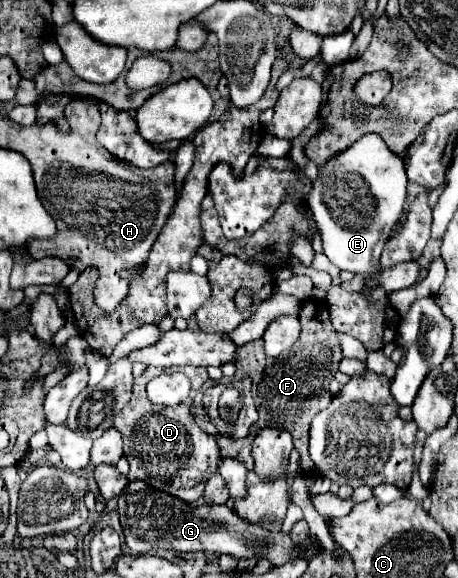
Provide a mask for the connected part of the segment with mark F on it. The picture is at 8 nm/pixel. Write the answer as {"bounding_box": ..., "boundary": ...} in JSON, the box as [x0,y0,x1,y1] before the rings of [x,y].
{"bounding_box":[215,300,343,472],"boundary":[[[315,300],[303,302],[299,320],[301,320],[301,328],[303,328],[301,338],[287,354],[281,354],[277,358],[267,356],[263,352],[263,340],[249,342],[247,346],[241,348],[243,350],[243,364],[249,366],[249,378],[253,380],[251,394],[253,394],[255,406],[259,410],[259,422],[251,428],[251,434],[247,434],[241,440],[225,438],[219,434],[215,434],[215,440],[219,444],[221,458],[231,456],[231,458],[245,462],[247,472],[253,470],[251,442],[253,442],[257,428],[263,428],[267,424],[291,428],[291,418],[299,418],[299,442],[295,442],[295,448],[301,452],[301,468],[303,468],[303,472],[313,470],[313,462],[311,462],[309,450],[307,450],[309,448],[309,424],[319,410],[329,406],[329,402],[331,402],[329,382],[333,380],[335,372],[339,370],[339,362],[343,356],[341,356],[337,332],[329,320],[329,312],[327,312],[325,302],[315,302]]]}

